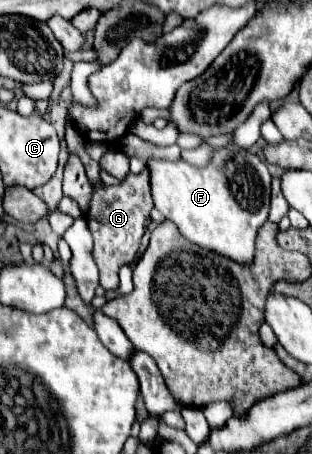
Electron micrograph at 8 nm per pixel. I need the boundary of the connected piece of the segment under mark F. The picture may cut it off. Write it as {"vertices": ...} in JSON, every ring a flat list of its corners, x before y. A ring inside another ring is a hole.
{"vertices":[[239,146,215,150,205,168,191,166,183,158,175,162,151,158,147,160,147,168,155,208,165,218,173,220,189,242,229,256,235,262,239,260,239,264,249,264,253,260,257,230,269,214,271,174,263,164,263,176,257,176,257,158,253,158,249,150],[227,164,227,170,237,170,231,180,225,176]]}

